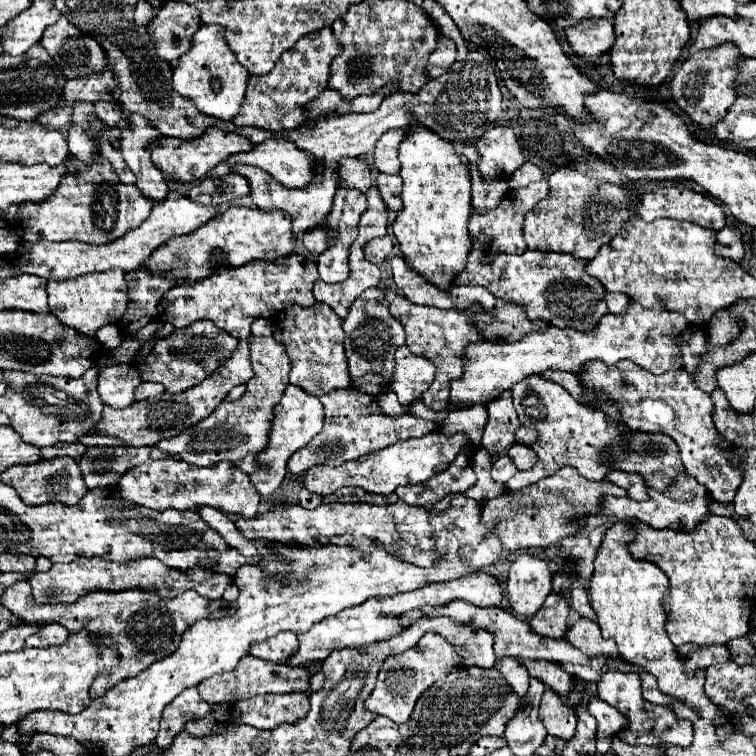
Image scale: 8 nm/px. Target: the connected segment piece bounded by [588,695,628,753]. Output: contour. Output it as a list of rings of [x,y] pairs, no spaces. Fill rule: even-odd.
[[[592,695],[590,701],[588,701],[588,711],[592,717],[596,717],[598,721],[598,733],[596,733],[596,741],[604,743],[606,747],[604,749],[598,749],[600,753],[608,753],[610,747],[608,747],[608,741],[618,733],[622,731],[628,721],[622,713],[618,713],[612,705],[608,705],[606,701],[602,701],[598,695]]]

